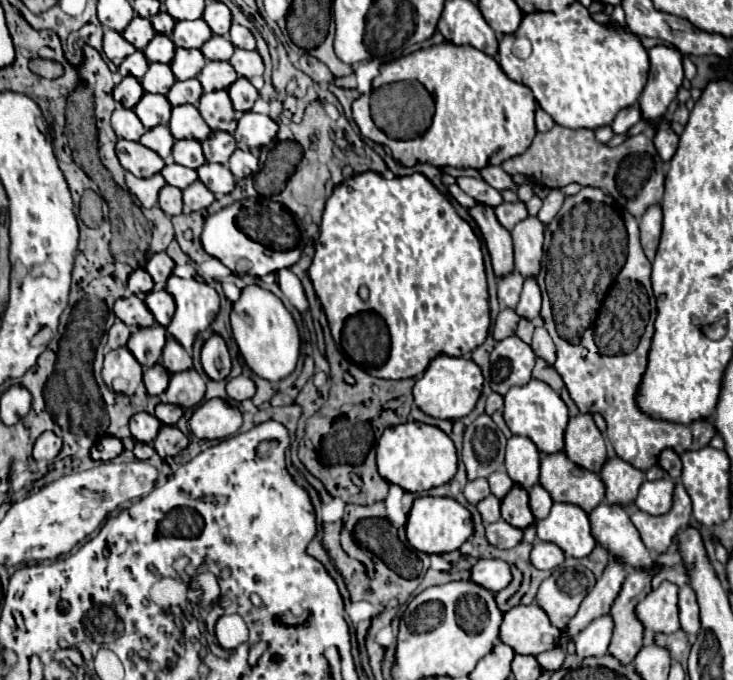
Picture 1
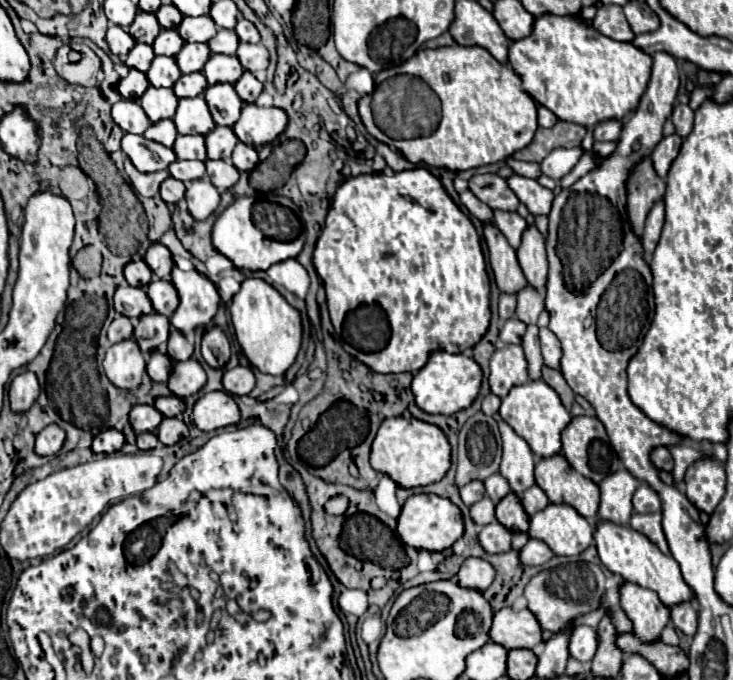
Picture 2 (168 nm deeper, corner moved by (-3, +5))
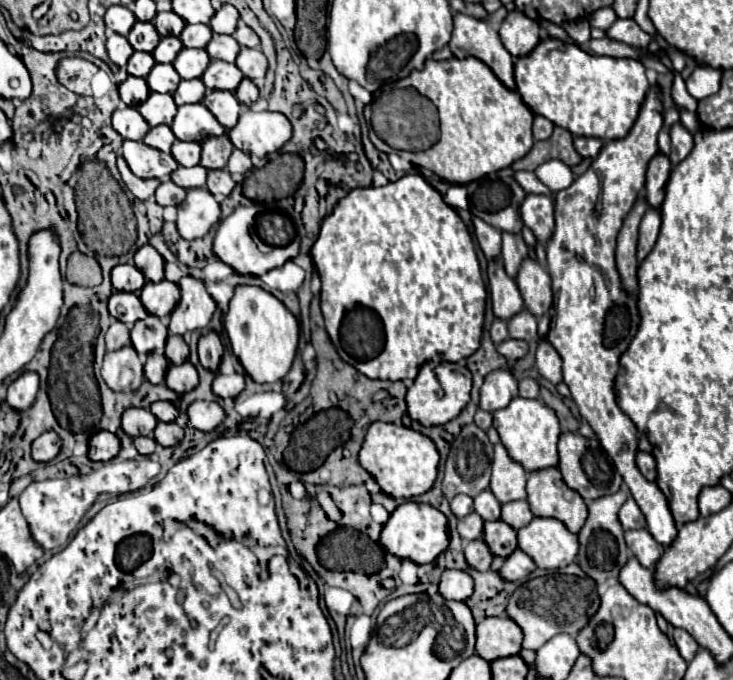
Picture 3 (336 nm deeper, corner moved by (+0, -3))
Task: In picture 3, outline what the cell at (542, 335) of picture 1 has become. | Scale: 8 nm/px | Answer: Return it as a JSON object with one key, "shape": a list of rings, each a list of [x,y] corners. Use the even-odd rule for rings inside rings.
{"shape":[[[545,338],[539,340],[537,354],[535,354],[535,366],[539,374],[547,378],[551,384],[557,386],[561,382],[561,356]]]}

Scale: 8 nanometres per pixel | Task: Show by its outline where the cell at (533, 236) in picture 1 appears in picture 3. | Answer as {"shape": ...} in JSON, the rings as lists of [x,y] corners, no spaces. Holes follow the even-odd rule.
{"shape":[[[525,258],[521,262],[519,274],[517,274],[517,286],[521,290],[521,296],[525,300],[525,308],[533,316],[547,314],[551,302],[553,302],[553,292],[551,292],[551,278],[547,270],[533,258]]]}

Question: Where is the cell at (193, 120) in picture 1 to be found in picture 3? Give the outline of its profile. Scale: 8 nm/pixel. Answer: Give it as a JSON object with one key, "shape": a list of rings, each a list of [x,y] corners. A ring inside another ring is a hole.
{"shape":[[[201,102],[179,106],[171,130],[179,140],[191,140],[191,142],[203,142],[209,136],[225,134],[225,128]]]}

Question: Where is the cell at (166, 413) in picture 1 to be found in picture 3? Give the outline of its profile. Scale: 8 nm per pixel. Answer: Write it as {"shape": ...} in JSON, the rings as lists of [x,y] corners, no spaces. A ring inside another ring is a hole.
{"shape":[[[153,402],[151,404],[151,412],[157,416],[157,420],[161,422],[175,422],[179,416],[179,410],[175,404],[171,402]]]}

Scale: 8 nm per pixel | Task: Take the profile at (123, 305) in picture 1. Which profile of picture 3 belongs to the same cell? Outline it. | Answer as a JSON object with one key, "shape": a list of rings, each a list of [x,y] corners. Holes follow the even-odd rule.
{"shape":[[[113,292],[109,298],[109,314],[127,326],[133,326],[137,320],[147,318],[145,306],[133,292]]]}

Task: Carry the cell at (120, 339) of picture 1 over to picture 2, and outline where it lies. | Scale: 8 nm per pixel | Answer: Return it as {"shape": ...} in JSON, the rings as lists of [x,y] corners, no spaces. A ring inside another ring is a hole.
{"shape":[[[116,316],[114,322],[108,328],[108,340],[112,344],[116,344],[116,342],[122,342],[122,340],[128,340],[128,338],[132,338],[132,324],[130,324],[130,320],[126,316]]]}

